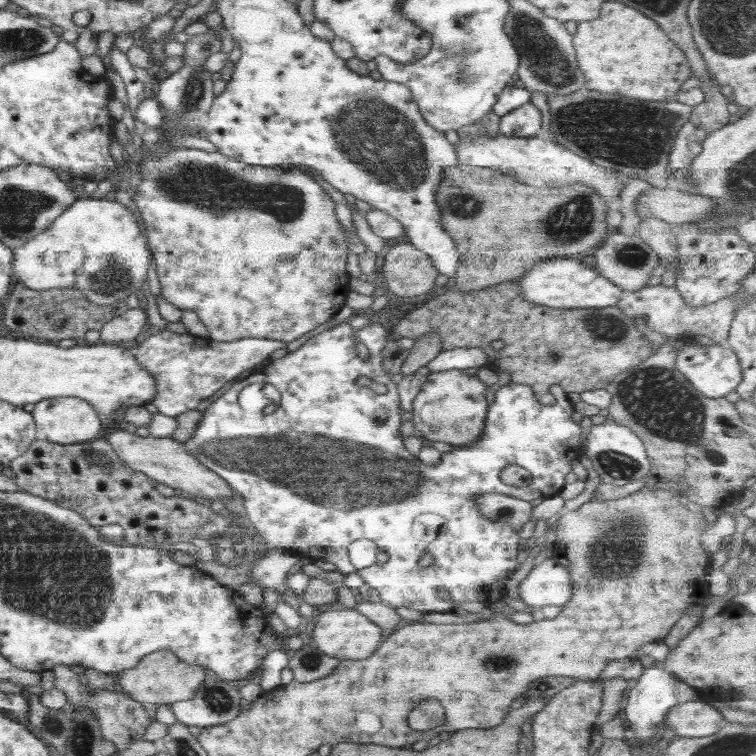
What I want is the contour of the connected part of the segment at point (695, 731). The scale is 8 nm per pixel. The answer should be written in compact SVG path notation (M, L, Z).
M699 699L674 706L661 724L665 726L659 727L657 738L665 728L671 728L680 737L703 737L722 729L726 721L719 710Z

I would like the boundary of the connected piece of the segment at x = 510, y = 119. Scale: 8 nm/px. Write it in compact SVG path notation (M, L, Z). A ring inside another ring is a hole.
M532 103L524 104L499 121L499 134L514 137L534 137L541 130L541 112Z

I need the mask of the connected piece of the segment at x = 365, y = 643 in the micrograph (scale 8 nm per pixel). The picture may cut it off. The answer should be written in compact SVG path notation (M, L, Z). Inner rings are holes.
M353 609L317 612L318 622L312 631L312 639L317 650L338 660L360 660L368 658L384 640L382 628Z

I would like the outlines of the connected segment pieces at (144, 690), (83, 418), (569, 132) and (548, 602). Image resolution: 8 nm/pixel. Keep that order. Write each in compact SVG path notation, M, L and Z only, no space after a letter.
M160 650L144 655L134 668L119 673L118 684L122 686L123 692L147 707L152 708L160 704L170 706L172 702L188 700L196 694L204 678L207 678L204 669L203 666L182 662L170 650Z
M44 398L44 400L35 403L31 413L36 423L36 438L56 442L57 445L94 440L102 428L100 414L92 408L91 403L81 398Z
M582 89L570 95L548 95L548 106L552 116L550 131L564 148L625 179L644 180L651 188L671 185L668 156L680 128L690 120L692 106L675 100L640 101Z
M549 557L521 581L520 598L534 610L546 606L565 606L573 596L571 574L558 560Z

